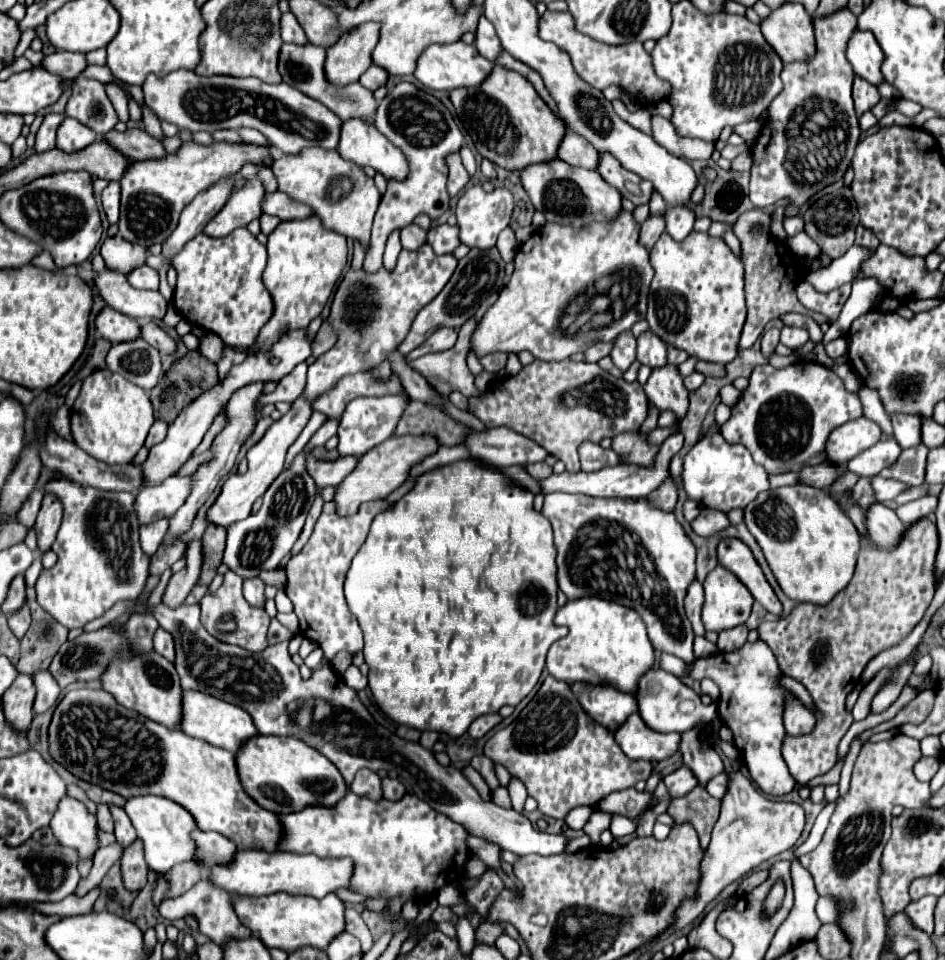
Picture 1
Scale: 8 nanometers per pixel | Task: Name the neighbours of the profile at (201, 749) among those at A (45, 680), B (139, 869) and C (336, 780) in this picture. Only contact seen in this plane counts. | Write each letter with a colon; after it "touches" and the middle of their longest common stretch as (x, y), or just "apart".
A: touches (58, 699)
B: apart
C: touches (248, 793)

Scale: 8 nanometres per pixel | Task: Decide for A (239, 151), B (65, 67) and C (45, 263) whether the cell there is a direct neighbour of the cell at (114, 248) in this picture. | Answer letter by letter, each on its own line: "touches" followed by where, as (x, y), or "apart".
A: touches (130, 241)
B: apart
C: apart

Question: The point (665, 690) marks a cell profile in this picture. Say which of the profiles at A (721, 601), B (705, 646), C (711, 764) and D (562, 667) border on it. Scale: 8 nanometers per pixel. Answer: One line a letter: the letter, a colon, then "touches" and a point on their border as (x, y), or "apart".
A: apart
B: apart
C: touches (695, 726)
D: touches (640, 679)

